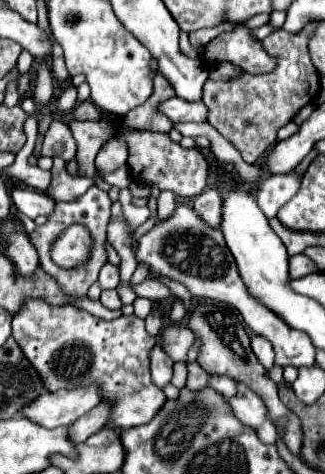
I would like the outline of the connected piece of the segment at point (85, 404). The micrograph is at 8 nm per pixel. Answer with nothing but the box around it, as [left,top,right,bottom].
[23,384,99,428]

